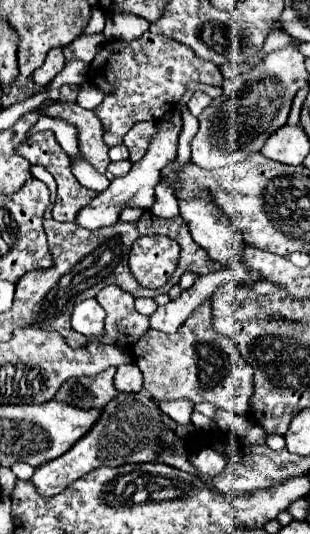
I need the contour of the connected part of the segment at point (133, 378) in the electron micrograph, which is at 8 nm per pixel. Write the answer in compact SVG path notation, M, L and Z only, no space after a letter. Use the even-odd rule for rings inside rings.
M131 362L131 364L123 364L117 366L117 374L115 374L115 388L117 392L139 392L143 388L143 374L139 372L139 368Z

